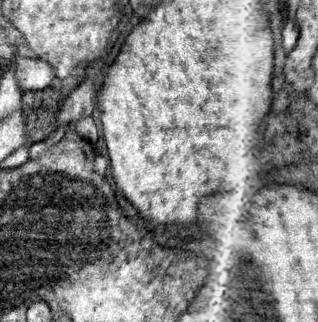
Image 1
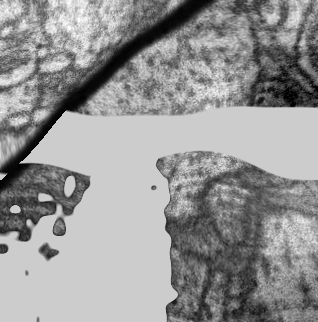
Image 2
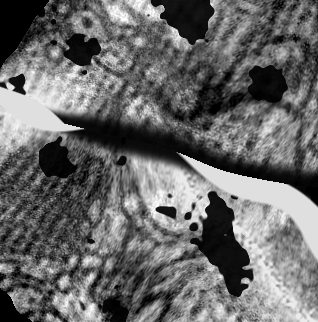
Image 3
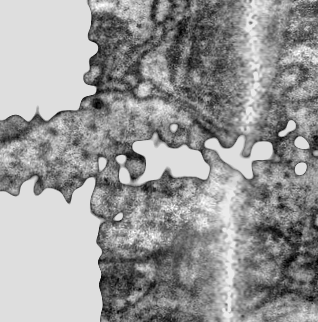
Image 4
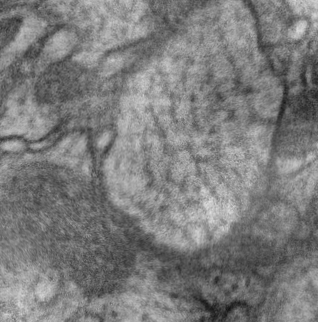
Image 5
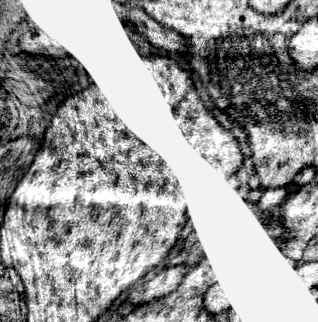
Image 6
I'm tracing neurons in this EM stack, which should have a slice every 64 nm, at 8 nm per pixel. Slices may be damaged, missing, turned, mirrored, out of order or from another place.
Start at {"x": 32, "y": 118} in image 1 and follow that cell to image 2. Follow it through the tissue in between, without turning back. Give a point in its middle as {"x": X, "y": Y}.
{"x": 58, "y": 85}

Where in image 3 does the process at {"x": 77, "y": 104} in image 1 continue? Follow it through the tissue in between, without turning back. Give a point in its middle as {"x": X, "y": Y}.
{"x": 165, "y": 253}

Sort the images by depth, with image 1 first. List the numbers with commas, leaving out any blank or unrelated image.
1, 2, 3, 4, 5, 6

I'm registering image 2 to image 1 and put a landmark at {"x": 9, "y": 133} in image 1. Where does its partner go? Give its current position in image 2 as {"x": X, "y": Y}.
{"x": 11, "y": 100}

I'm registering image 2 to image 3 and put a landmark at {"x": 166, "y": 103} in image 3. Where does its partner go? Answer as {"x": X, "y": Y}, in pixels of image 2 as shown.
{"x": 219, "y": 198}

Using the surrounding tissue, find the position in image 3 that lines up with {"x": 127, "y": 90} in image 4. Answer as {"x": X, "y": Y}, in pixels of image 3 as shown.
{"x": 150, "y": 213}

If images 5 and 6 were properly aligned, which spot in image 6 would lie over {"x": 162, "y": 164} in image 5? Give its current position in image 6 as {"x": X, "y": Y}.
{"x": 149, "y": 177}

